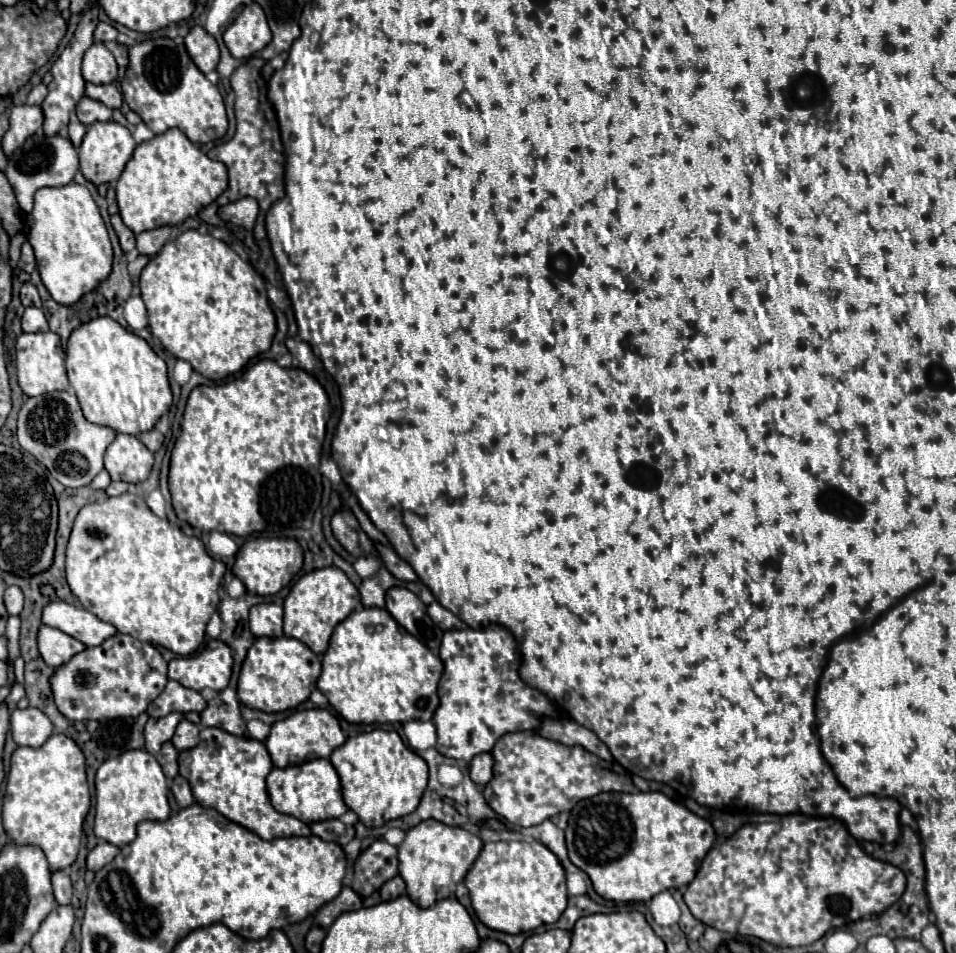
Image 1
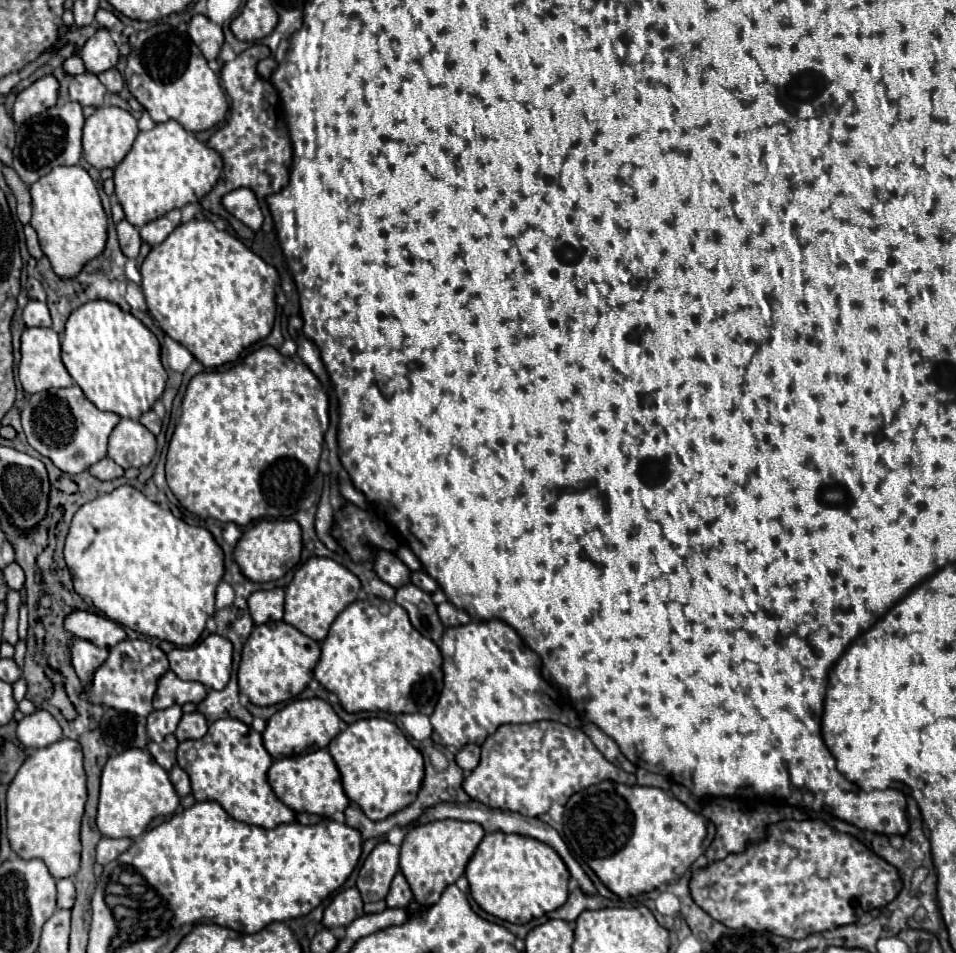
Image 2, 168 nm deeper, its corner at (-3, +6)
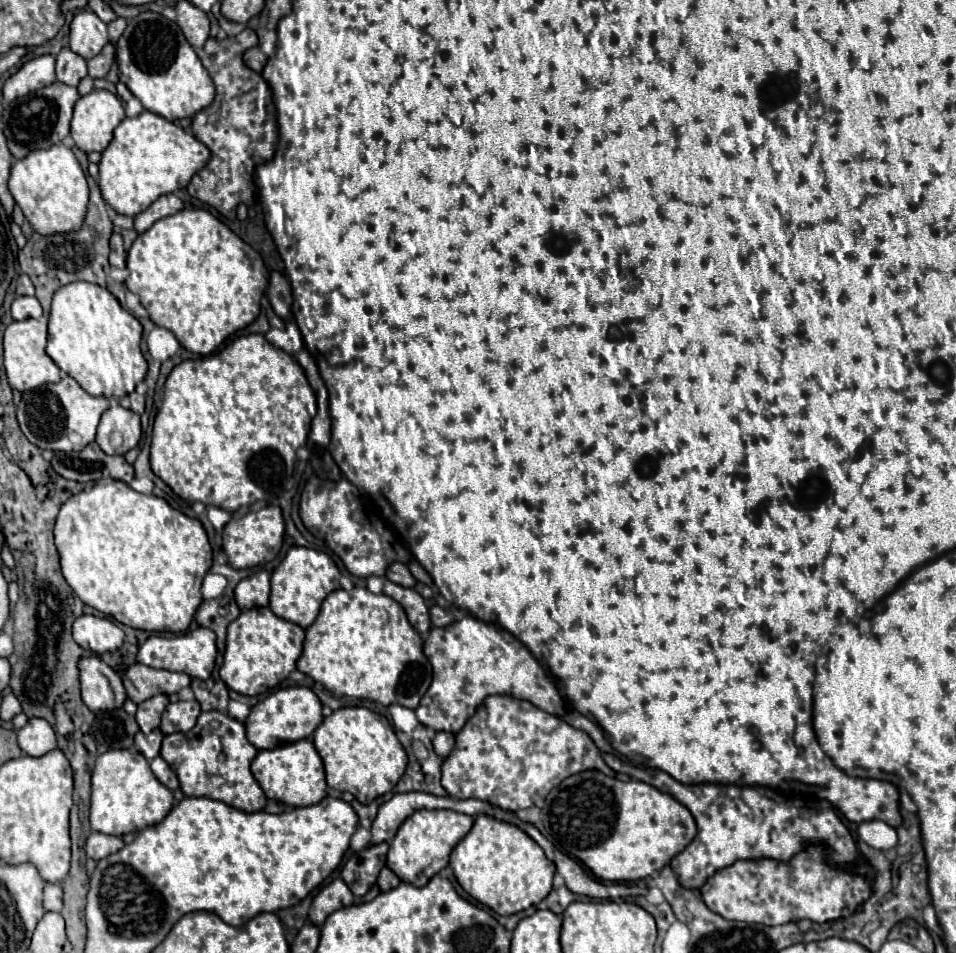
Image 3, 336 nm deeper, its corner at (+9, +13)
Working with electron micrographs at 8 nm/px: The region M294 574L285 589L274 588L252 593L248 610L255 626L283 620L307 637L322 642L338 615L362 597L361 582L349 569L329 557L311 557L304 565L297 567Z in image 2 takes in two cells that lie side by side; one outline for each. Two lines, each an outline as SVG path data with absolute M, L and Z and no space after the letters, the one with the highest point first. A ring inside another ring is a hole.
M311 557L304 565L297 567L294 574L292 581L284 589L282 620L307 637L322 642L338 615L362 597L361 582L349 569L329 557Z
M284 589L257 591L248 600L248 610L256 625L281 621L284 616Z

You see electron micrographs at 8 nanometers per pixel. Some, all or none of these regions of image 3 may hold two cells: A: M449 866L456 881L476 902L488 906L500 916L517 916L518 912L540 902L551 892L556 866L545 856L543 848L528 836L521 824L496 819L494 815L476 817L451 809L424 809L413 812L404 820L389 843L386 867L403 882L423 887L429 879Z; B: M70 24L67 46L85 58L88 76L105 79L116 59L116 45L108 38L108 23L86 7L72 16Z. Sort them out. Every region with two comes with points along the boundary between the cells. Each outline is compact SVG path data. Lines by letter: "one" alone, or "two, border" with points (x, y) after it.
A: two, border (474, 817), (468, 831), (452, 848), (448, 865)
B: two, border (109, 41), (95, 55), (85, 60)

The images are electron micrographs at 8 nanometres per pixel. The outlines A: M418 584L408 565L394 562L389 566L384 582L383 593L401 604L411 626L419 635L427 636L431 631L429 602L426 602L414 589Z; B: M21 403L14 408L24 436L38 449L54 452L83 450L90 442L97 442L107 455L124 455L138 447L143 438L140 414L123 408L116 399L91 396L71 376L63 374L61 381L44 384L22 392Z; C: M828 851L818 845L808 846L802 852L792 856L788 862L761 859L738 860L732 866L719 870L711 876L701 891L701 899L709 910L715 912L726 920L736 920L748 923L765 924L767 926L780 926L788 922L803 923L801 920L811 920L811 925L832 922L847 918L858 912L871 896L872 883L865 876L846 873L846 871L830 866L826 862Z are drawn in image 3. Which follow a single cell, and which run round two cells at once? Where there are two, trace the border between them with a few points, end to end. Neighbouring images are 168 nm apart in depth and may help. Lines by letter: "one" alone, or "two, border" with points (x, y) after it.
A: two, border (386, 580), (389, 579), (394, 583), (413, 588)
B: two, border (111, 400), (100, 415), (95, 428), (94, 440)
C: one

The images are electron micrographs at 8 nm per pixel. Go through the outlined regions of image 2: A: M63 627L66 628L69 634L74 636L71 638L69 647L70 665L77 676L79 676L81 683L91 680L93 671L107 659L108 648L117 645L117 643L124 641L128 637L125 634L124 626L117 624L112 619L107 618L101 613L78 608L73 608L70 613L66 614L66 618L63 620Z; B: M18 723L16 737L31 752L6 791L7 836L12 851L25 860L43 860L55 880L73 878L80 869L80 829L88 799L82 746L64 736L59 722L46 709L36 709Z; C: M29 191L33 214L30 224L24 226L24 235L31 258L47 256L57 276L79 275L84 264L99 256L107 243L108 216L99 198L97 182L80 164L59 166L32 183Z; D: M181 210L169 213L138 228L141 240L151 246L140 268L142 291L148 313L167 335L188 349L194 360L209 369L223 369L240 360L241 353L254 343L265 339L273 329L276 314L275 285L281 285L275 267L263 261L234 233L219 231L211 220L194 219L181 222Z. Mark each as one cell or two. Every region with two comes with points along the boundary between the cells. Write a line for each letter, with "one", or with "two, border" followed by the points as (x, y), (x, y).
A: two, border (74, 636), (86, 638), (99, 646), (107, 648)
B: two, border (64, 736), (51, 744), (34, 748), (31, 751)
C: two, border (30, 223), (37, 239), (44, 255)
D: two, border (182, 223), (161, 242), (151, 246)

